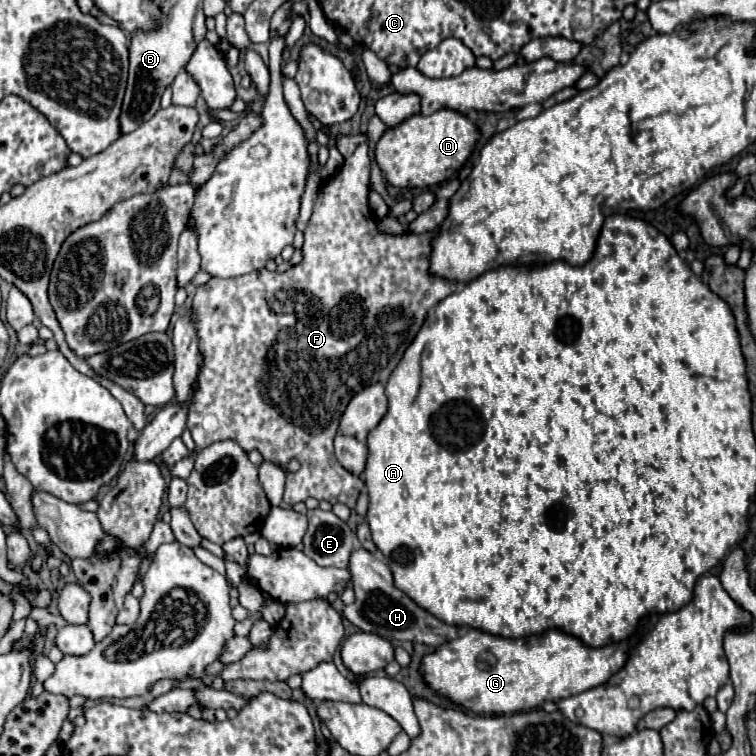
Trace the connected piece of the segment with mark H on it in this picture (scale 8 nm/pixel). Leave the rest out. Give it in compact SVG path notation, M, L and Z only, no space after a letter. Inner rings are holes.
M355 547L349 559L349 573L357 599L355 603L345 605L343 617L361 631L381 635L389 641L415 641L415 643L425 643L429 647L439 647L441 643L457 637L457 627L439 621L437 617L421 609L415 601L411 601L403 591L399 591L393 585L391 569L371 551L365 551L363 547Z

